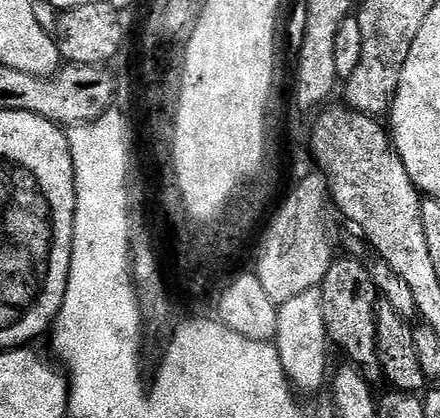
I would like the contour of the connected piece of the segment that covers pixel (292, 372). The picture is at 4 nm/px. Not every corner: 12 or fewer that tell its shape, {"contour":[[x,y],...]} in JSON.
{"contour":[[318,288],[279,307],[276,347],[299,393],[318,392],[332,345]]}

